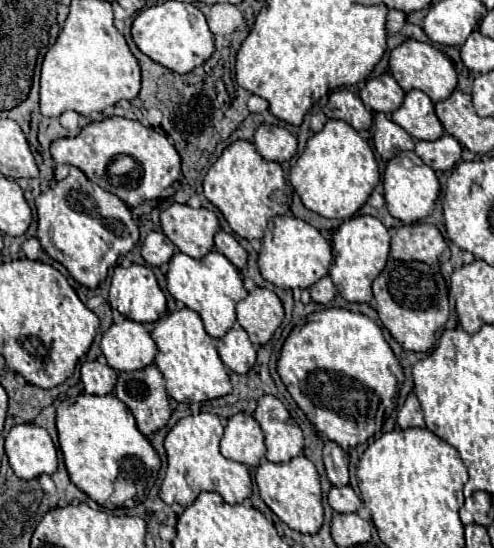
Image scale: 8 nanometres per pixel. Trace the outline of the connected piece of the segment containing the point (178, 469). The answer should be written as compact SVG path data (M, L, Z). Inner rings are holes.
M199 413L181 419L165 437L167 473L159 491L159 497L167 503L179 503L189 507L201 491L215 491L227 503L243 503L251 495L251 477L245 465L225 459L219 453L219 441L223 437L223 423L217 415Z

